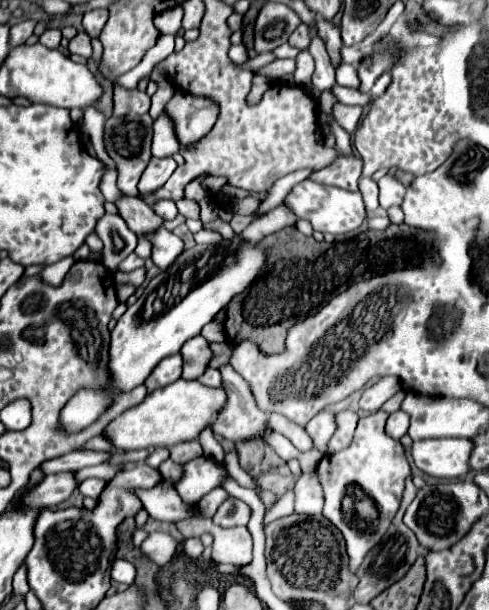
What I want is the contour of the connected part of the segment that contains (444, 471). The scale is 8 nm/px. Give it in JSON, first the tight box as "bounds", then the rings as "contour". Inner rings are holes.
{"bounds":[411,438,471,478],"contour":[[[433,438],[413,442],[411,456],[415,466],[433,478],[461,478],[469,472],[467,460],[471,440],[461,438]]]}

